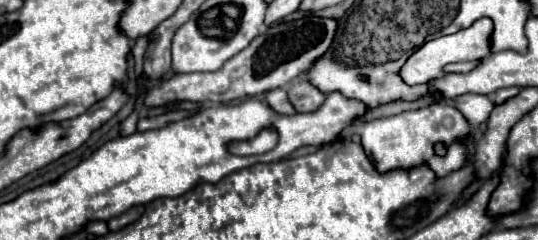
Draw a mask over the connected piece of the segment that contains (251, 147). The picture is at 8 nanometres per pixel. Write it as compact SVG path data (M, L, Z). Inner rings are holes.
M263 128L263 132L259 132L259 136L255 136L255 140L241 140L235 144L229 144L229 152L263 154L263 152L269 152L271 148L275 148L277 138L279 136L275 136L275 128Z

